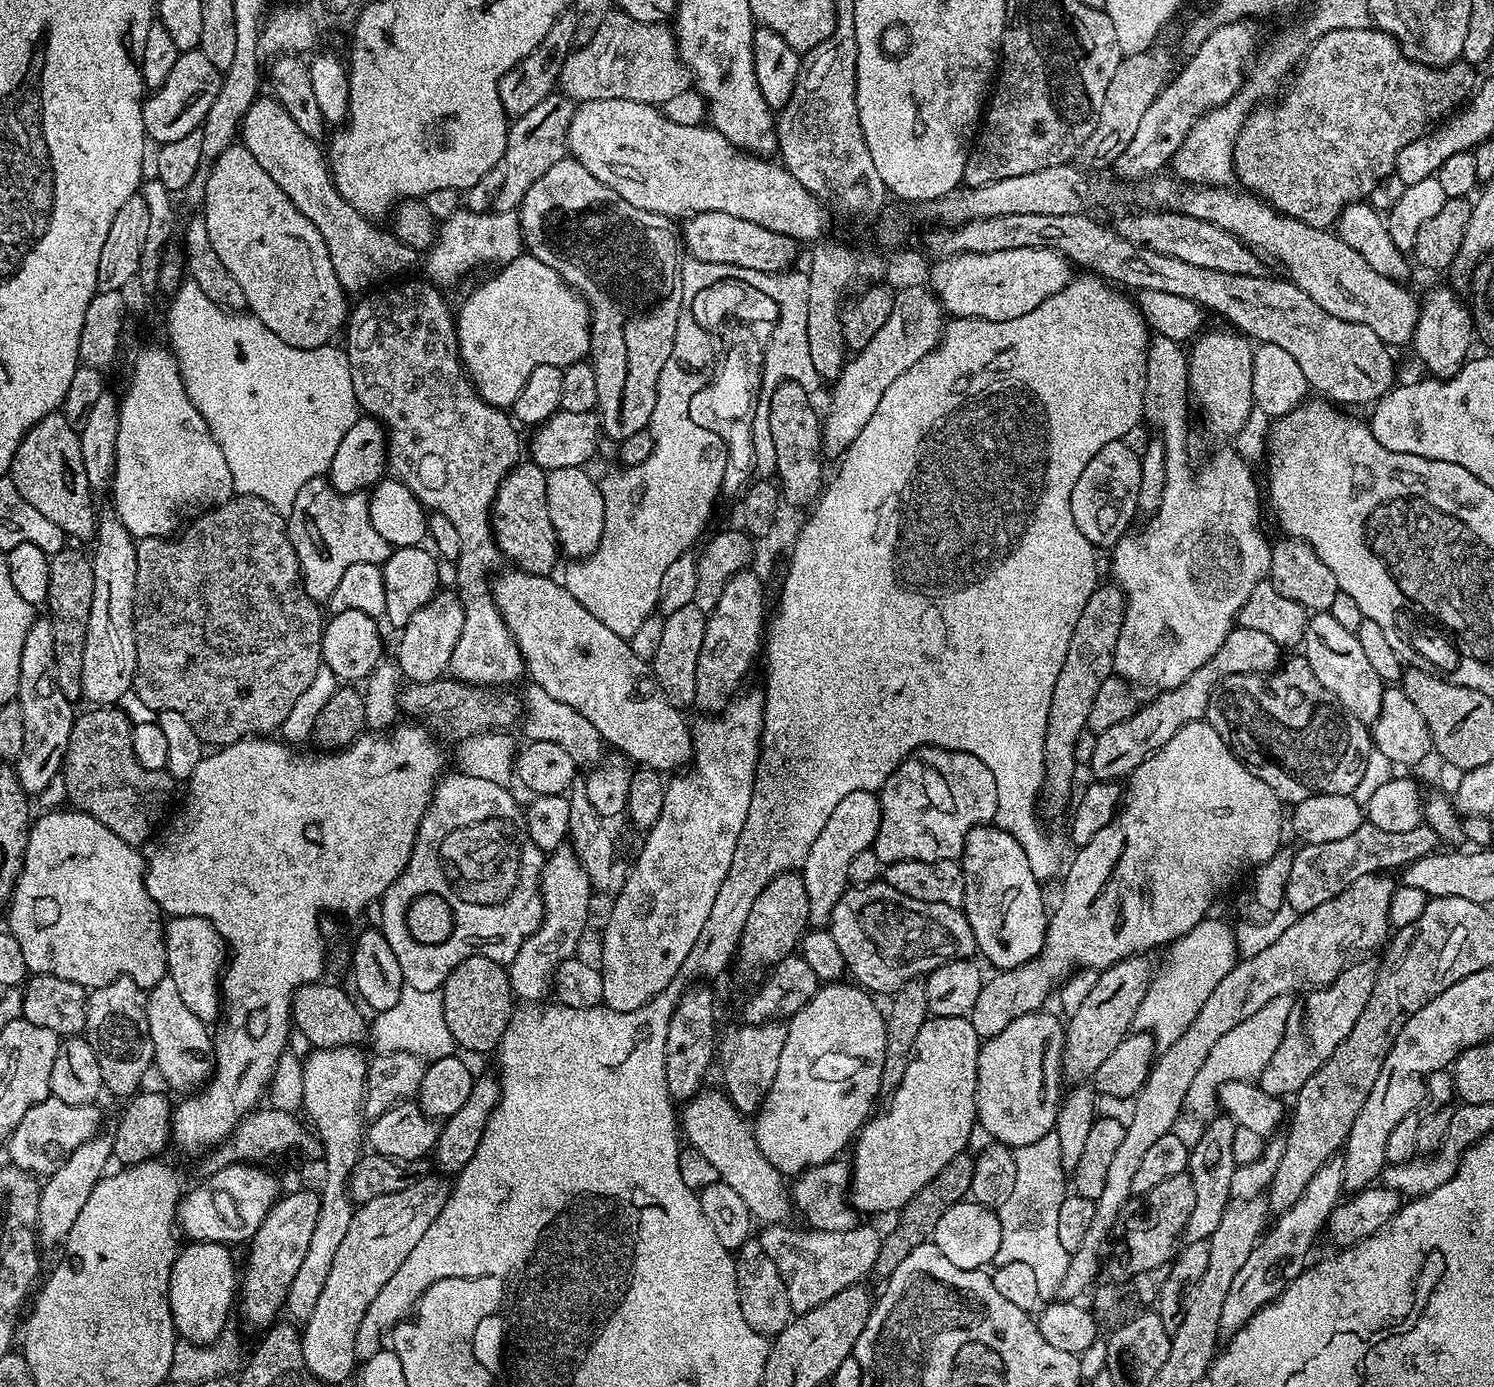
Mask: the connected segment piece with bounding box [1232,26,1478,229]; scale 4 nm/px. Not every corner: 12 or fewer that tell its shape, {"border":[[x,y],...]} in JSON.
{"border":[[1375,26],[1311,44],[1248,113],[1241,189],[1331,229],[1459,109],[1467,62]]}

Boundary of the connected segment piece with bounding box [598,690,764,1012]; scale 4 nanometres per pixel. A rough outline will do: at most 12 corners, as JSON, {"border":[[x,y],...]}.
{"border":[[763,691],[691,725],[690,766],[612,904],[603,1003],[694,950],[754,794]]}

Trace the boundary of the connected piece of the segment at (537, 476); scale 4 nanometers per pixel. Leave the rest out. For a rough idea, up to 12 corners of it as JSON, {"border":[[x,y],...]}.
{"border":[[521,462],[492,503],[492,537],[521,572],[562,560],[548,473]]}

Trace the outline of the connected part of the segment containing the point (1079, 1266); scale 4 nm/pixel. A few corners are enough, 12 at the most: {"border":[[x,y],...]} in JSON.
{"border":[[1373,874],[1237,959],[1155,1057],[1059,1295],[1095,1282],[1150,1146],[1177,1127],[1222,1034],[1325,988],[1389,939]]}

